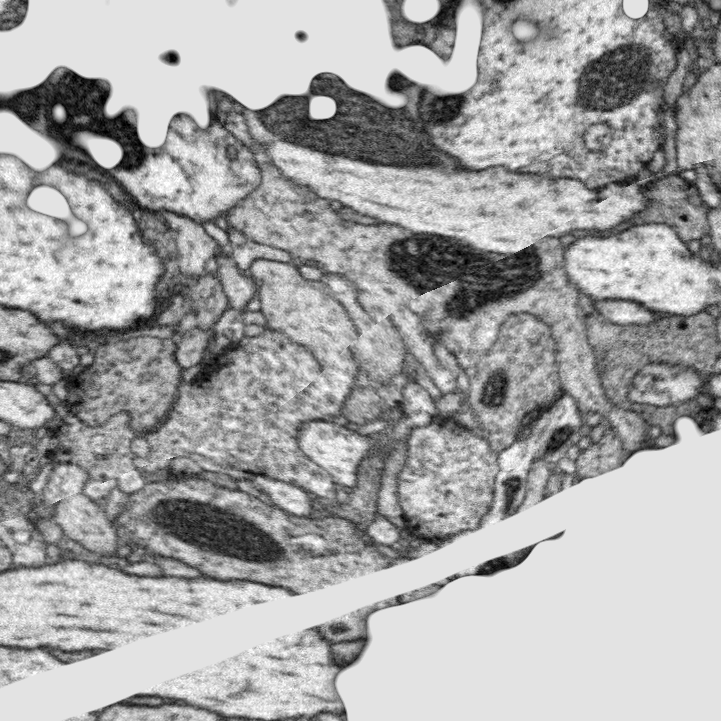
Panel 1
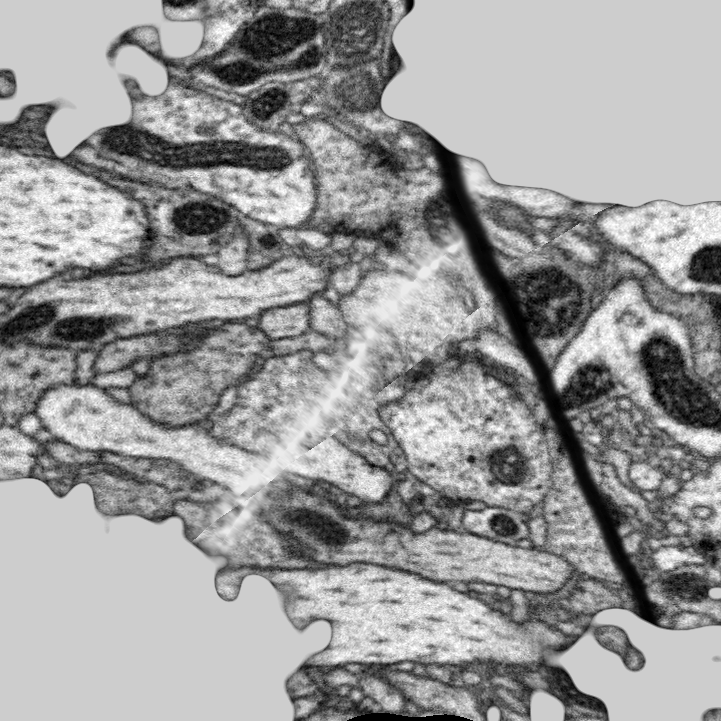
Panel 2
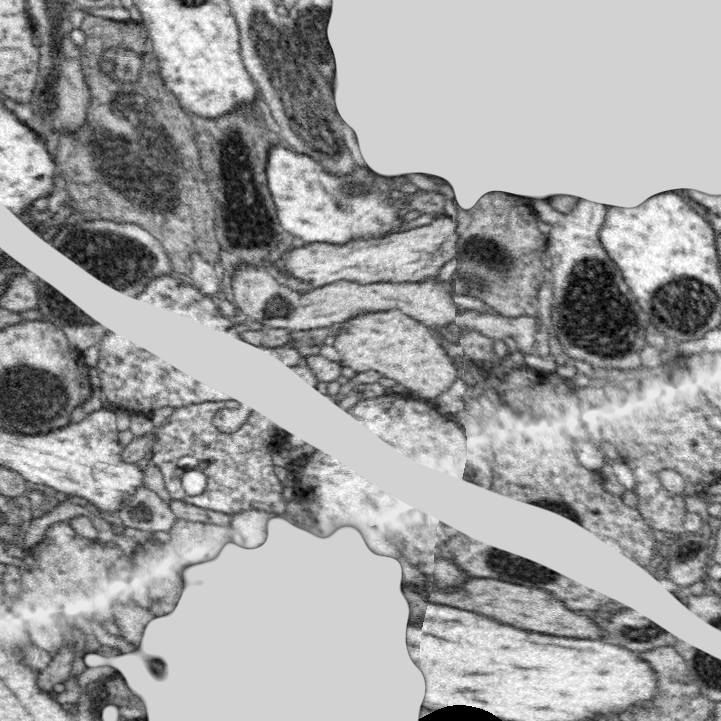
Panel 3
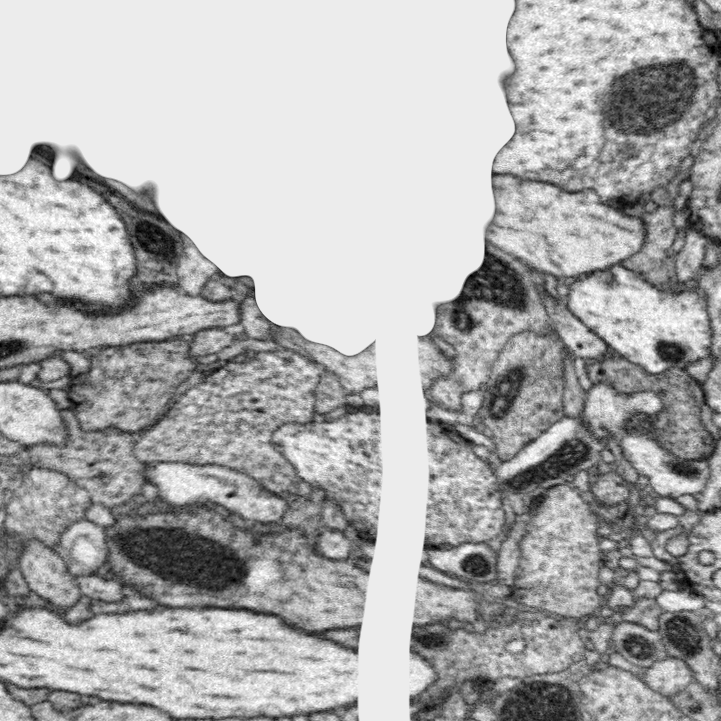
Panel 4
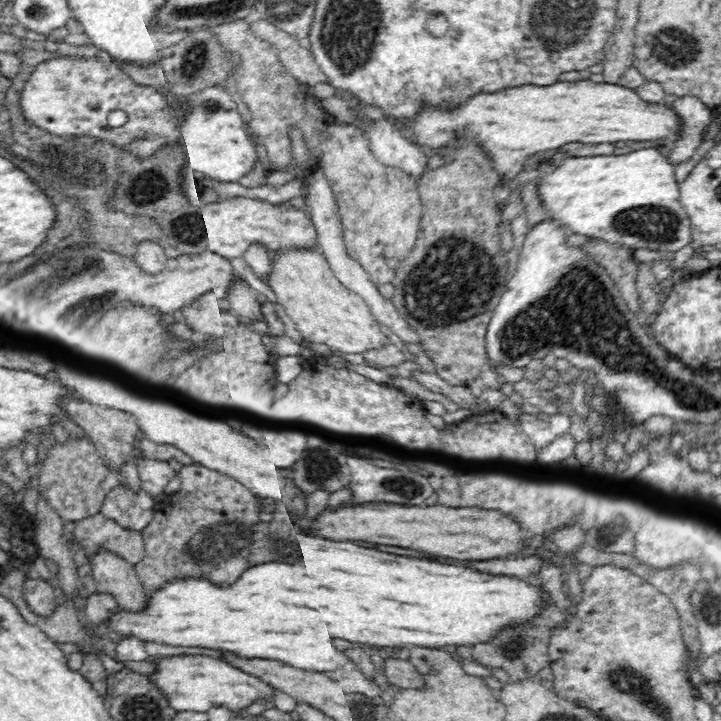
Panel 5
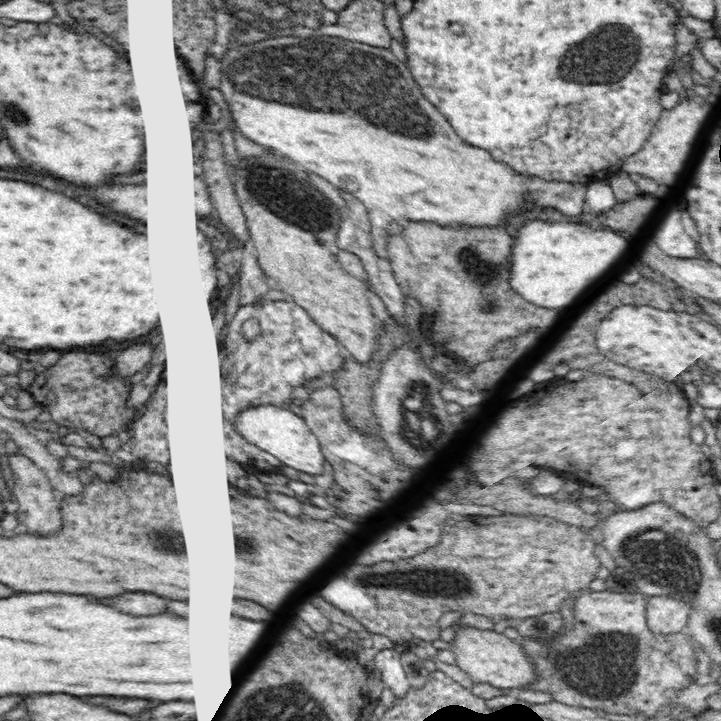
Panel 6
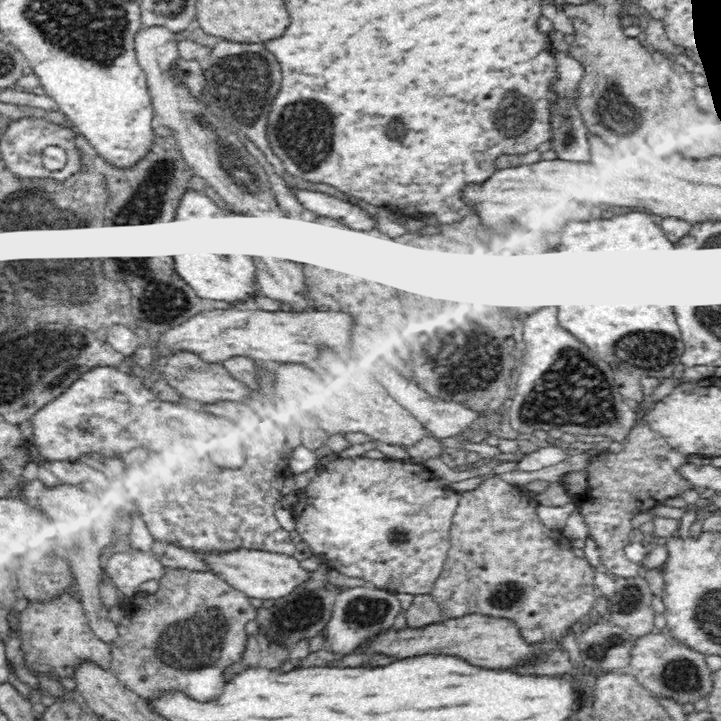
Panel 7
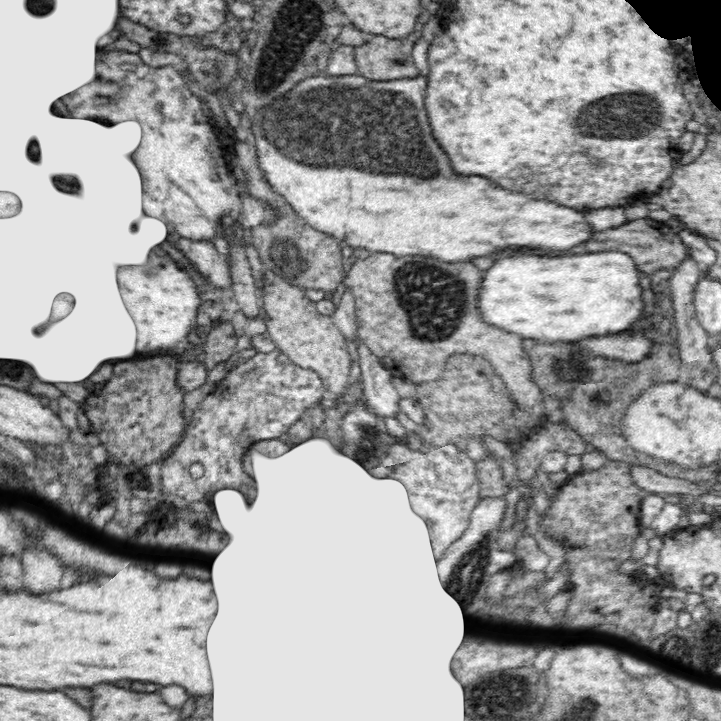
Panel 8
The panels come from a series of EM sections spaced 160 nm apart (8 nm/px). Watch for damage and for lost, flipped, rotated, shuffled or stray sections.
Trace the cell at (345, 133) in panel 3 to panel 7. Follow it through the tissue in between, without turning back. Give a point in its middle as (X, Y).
(323, 205)

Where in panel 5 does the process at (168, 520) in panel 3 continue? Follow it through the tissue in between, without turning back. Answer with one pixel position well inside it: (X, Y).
(154, 477)

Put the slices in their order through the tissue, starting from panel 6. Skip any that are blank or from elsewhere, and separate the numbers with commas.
6, 8, 1, 4, 2, 5, 7, 3

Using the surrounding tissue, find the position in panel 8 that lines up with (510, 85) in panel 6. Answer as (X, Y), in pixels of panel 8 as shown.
(534, 127)

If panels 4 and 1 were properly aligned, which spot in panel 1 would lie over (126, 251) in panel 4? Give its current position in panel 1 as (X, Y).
(124, 252)

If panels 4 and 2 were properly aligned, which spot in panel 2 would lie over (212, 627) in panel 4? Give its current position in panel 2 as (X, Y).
(327, 580)

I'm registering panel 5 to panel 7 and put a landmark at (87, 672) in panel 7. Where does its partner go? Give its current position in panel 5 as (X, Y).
(112, 583)

